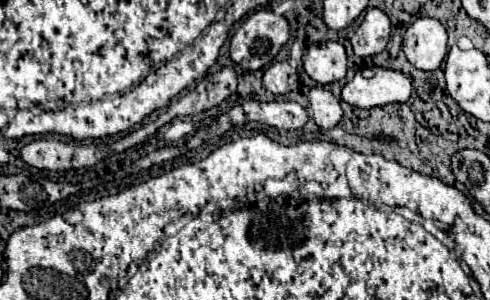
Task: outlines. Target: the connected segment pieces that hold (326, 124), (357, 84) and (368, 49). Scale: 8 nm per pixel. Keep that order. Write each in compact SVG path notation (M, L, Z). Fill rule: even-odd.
M314 87L310 89L308 99L310 99L310 115L318 127L332 129L342 119L342 107L330 91Z
M372 67L372 69L374 69L374 77L366 79L358 71L354 79L344 85L342 99L348 105L370 109L388 103L404 103L410 99L412 85L402 71L392 71L382 67Z
M368 9L354 37L350 39L352 49L358 57L370 57L382 53L386 43L390 41L392 23L388 15L380 9Z

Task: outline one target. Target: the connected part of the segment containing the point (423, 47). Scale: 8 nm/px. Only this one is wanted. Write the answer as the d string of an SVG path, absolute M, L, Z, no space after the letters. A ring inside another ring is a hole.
M420 17L406 29L402 49L416 69L436 71L448 53L446 41L446 29L438 19Z

